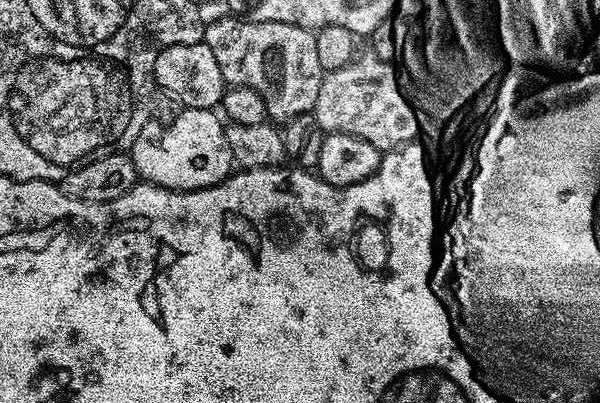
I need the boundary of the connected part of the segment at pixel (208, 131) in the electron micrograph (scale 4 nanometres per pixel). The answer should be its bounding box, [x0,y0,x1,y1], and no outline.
[130,109,233,189]

